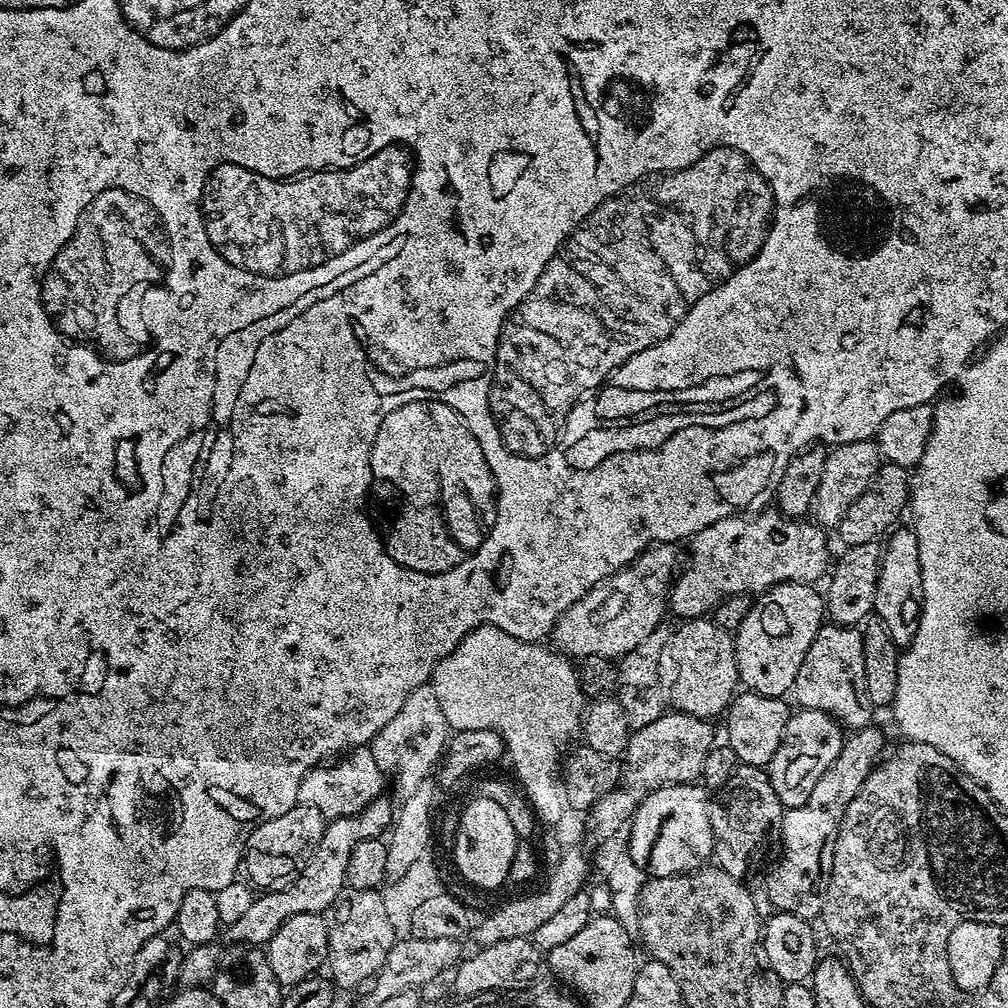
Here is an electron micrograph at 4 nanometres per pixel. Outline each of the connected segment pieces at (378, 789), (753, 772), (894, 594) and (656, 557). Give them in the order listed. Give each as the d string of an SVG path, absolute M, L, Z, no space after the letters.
M368 746L353 748L351 752L343 753L331 762L325 762L302 778L302 786L298 786L297 804L314 806L323 814L327 821L357 816L370 802L374 802L385 793L384 780L386 774L381 770Z
M737 763L730 778L726 778L724 785L715 789L714 795L708 801L714 860L718 867L726 870L726 874L744 880L756 847L763 842L768 828L775 829L779 825L785 811L778 802L778 794L774 794L774 786L770 786L767 771Z
M897 527L887 537L888 545L886 543L883 545L880 554L880 573L874 594L874 616L882 622L882 626L886 626L897 648L903 650L918 634L918 622L924 599L922 598L922 562L918 562L918 538L911 527L899 528Z
M653 543L627 568L607 576L601 584L582 594L552 628L551 647L569 658L597 656L610 661L634 650L665 619L668 598L678 575L674 549L672 544Z

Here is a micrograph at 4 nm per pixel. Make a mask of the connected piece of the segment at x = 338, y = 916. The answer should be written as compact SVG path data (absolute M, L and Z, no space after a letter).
M349 889L340 892L339 897L325 913L327 922L328 959L326 966L331 970L333 983L350 990L369 983L386 955L398 939L398 932L391 922L389 905L385 902L383 893L378 890Z

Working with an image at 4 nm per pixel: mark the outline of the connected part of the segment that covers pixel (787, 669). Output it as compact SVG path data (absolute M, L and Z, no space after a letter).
M787 580L753 599L750 612L734 631L740 684L747 691L783 697L795 689L802 658L826 620L826 600L816 590L813 585Z

